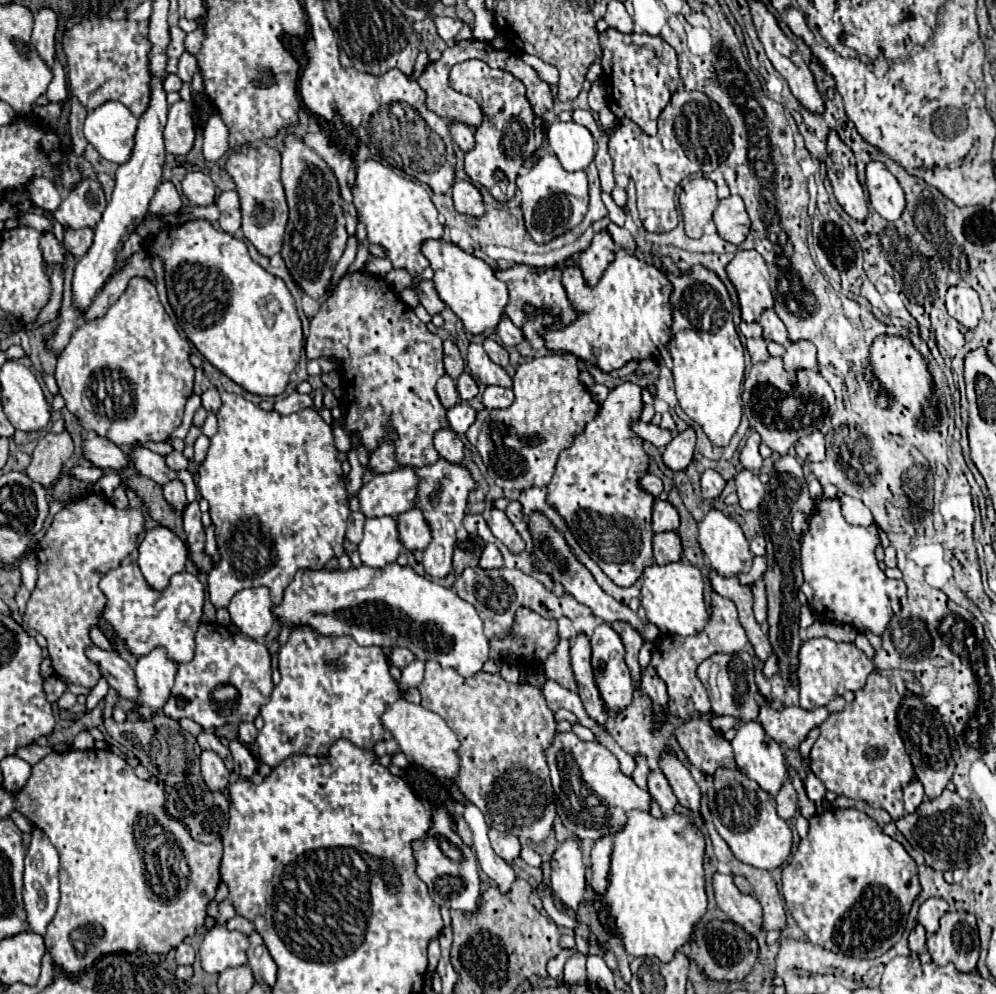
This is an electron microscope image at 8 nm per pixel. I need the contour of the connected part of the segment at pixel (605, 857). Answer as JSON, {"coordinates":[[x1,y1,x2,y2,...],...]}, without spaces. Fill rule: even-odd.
{"coordinates":[[602,836,600,840,596,840,596,844,592,846,592,854,590,854,590,868,592,868,592,878,590,878,590,886,598,896,604,896,606,888,608,888,608,876,610,876,610,856,612,856,612,842,614,836]]}

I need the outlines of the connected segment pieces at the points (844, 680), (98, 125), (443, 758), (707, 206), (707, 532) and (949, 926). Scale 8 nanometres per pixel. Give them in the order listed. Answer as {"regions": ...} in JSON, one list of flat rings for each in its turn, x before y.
{"regions":[[[810,638,800,648,798,682,800,682,800,706,812,710,826,706,832,698,856,692,866,684,868,674,874,672,872,660,854,644,838,644,830,638]],[[106,102,88,112,84,122,86,140,108,162,124,164,130,160,134,148,138,118,120,102]],[[404,698,398,700,394,706,390,706,382,716,384,726,392,732,394,740,400,744,400,750,420,766,424,766,428,772,432,772,438,778,444,780,456,780,460,770,460,740,458,736,448,728,448,724,434,712,428,712,420,704,410,704]],[[696,178,682,184,680,210,684,216,686,234,690,238,700,238,704,226,712,220,718,206,716,184,708,178]],[[710,510,698,534,698,544,710,562,710,568,724,578,738,576,752,568,752,552,738,522,726,518,720,510]],[[946,912,940,918,940,930,928,936,926,950,938,966,952,962,960,972,974,972,980,952,974,918,960,912]]]}

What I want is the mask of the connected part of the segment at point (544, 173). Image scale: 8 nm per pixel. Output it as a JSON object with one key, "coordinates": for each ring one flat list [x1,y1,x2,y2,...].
{"coordinates":[[546,154,528,174,518,176,522,212,528,234,536,244,546,244,576,228,588,210,588,180,584,172,566,172,554,154]]}

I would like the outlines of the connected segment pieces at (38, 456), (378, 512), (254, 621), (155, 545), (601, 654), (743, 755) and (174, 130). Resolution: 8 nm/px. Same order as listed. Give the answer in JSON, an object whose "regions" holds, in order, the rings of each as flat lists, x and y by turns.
{"regions":[[[46,434,32,454,32,462,26,468,26,476,32,482,42,484,44,488,52,488,54,480,62,472,64,462,72,456,72,450,74,444,70,434]],[[406,466,388,474,376,474,358,492,360,506,366,518,374,516,400,516,416,508,420,478,416,470]],[[264,586,240,590,232,598,228,612,232,622,242,630,242,634,254,640,264,638,274,624,270,590]],[[158,526,146,532,140,544,138,566,144,580,152,590,162,592,168,586,168,580,184,570,188,560,186,544,168,528]],[[606,622,598,624,590,636,592,668,596,686,608,710,622,710,632,702,634,684,624,662,624,644,614,628]],[[746,722,736,728,732,750,738,768,748,778,756,780,758,786,770,796,776,796,786,778,780,744,772,740,758,722]],[[178,100,168,110,168,124,164,128,164,140,166,140,166,152,184,156,194,146,194,120,192,120,192,104]]]}

